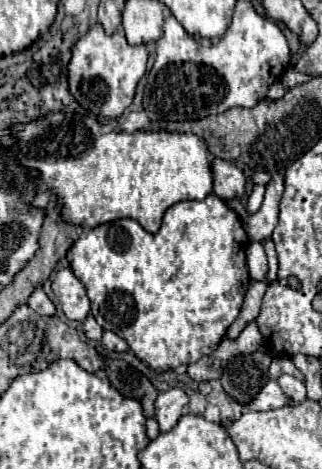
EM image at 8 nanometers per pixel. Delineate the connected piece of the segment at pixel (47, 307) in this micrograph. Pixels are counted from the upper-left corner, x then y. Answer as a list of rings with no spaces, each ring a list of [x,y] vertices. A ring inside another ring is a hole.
[[[42,288],[34,290],[34,294],[32,294],[30,300],[28,300],[28,306],[30,306],[34,312],[38,312],[40,316],[54,316],[54,314],[56,314],[54,304],[50,302],[50,298],[44,294]]]

